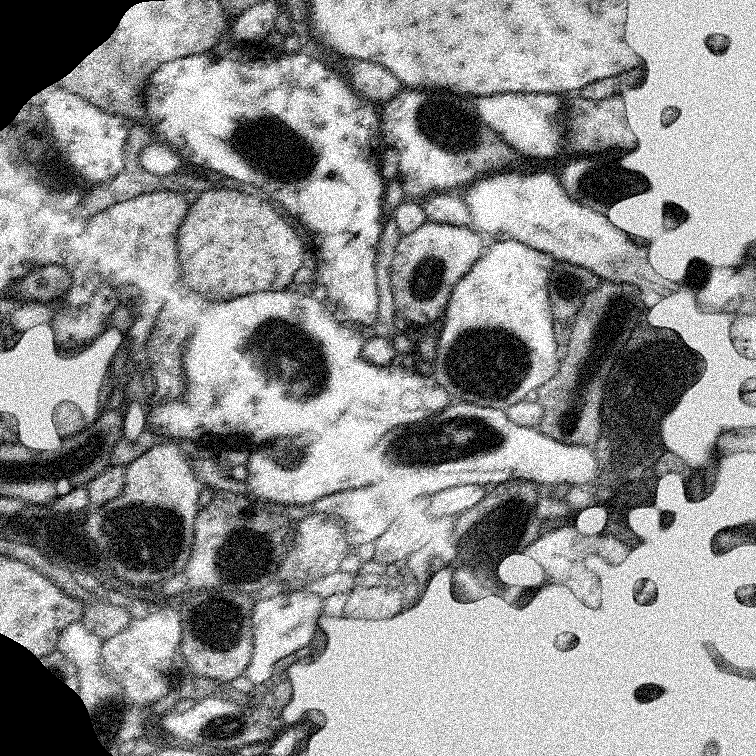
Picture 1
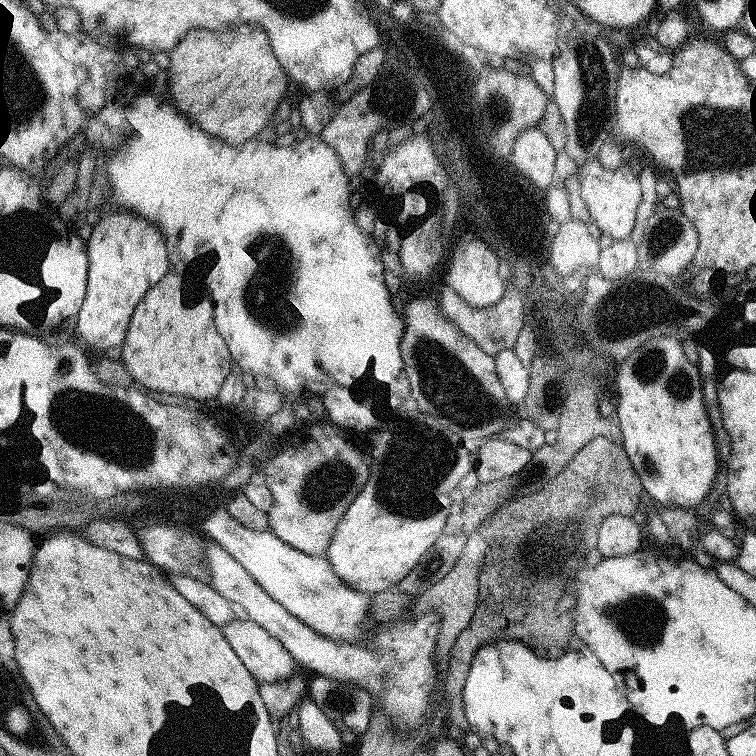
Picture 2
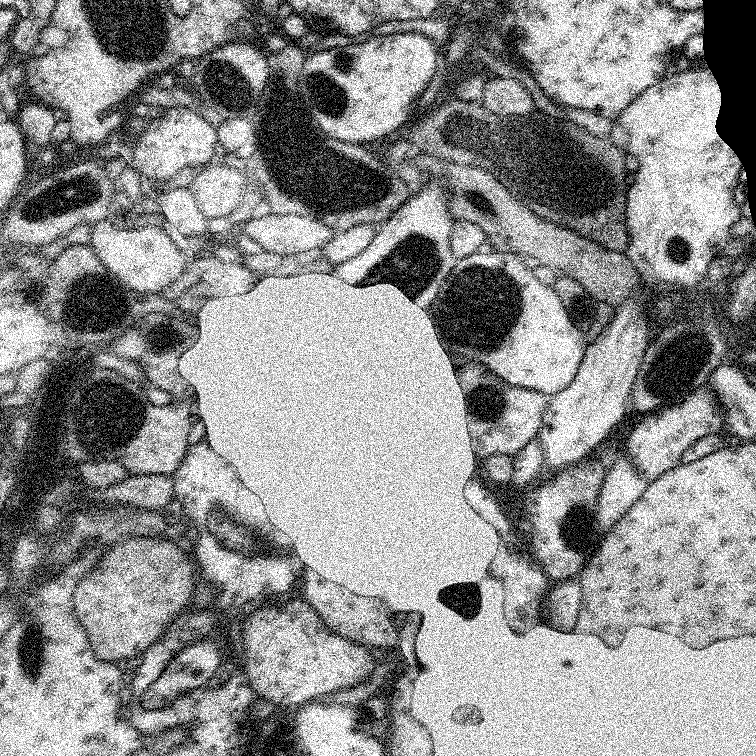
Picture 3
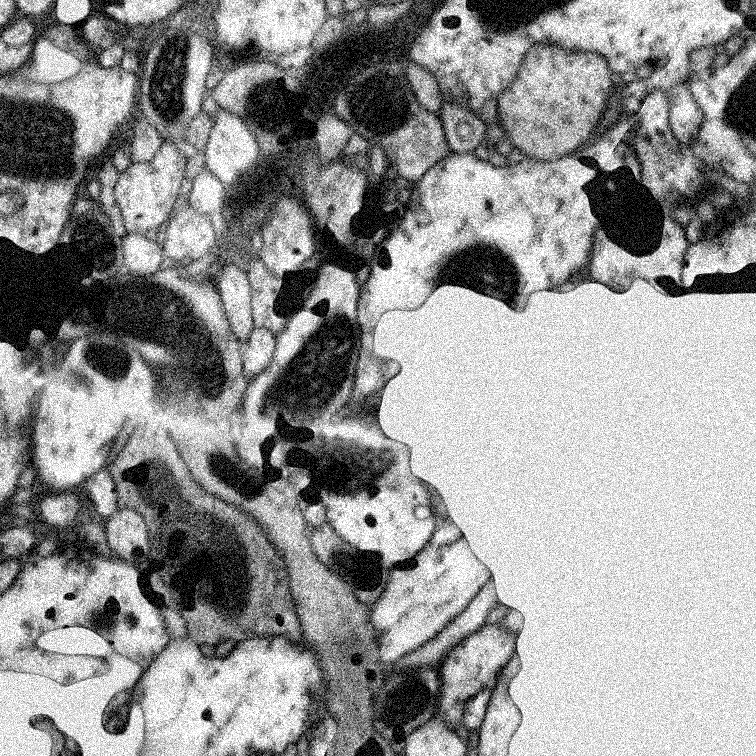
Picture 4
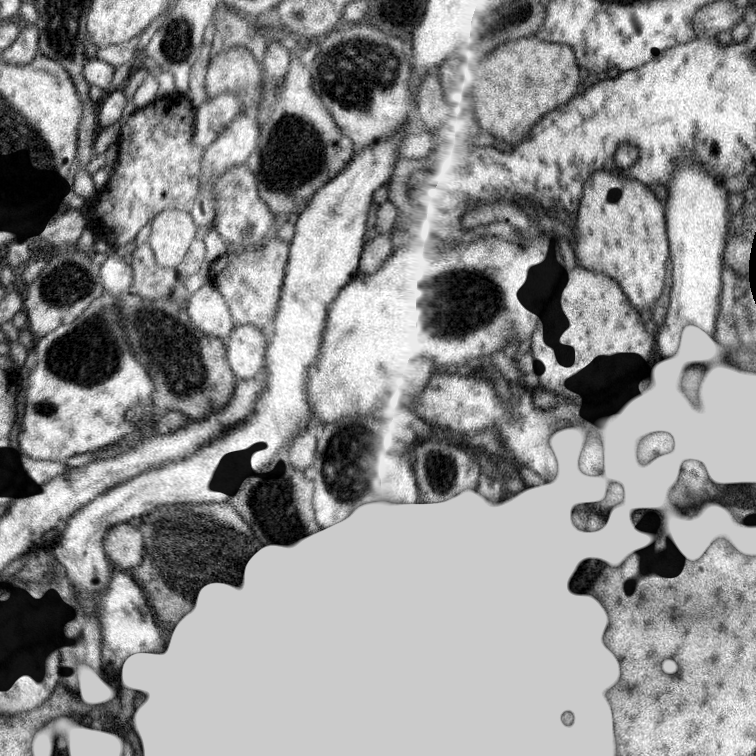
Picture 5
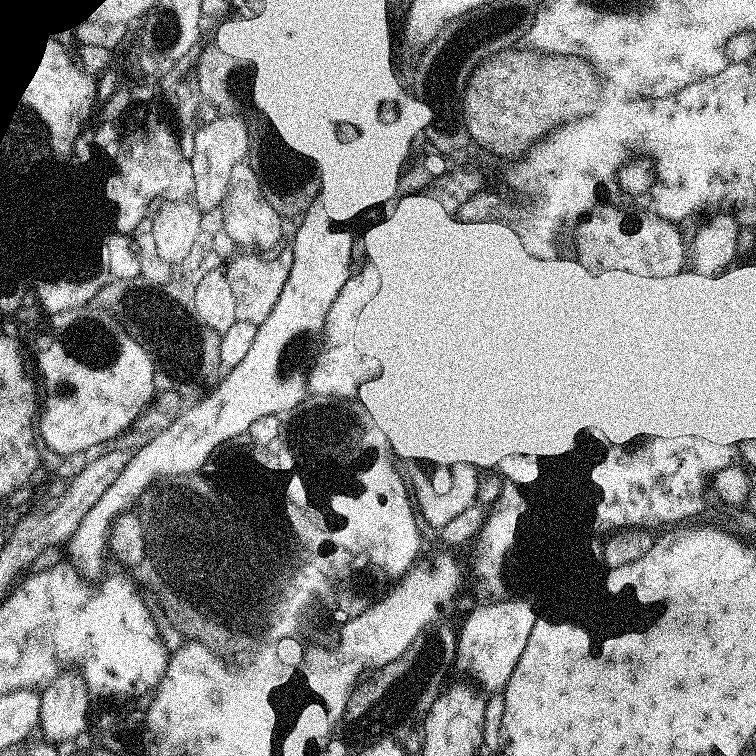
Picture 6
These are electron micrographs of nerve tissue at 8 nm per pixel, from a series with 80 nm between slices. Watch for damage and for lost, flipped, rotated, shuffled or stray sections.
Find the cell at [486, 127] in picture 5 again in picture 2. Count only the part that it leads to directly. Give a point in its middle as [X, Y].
[229, 76]

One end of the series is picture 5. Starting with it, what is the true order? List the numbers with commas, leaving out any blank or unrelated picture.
5, 6, 1, 3, 4, 2

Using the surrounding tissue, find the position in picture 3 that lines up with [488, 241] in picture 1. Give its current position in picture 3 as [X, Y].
[553, 395]

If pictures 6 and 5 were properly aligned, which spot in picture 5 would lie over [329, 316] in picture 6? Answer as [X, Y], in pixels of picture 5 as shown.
[334, 316]

